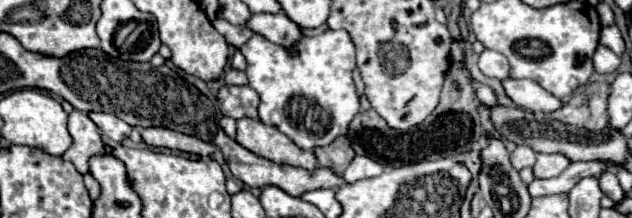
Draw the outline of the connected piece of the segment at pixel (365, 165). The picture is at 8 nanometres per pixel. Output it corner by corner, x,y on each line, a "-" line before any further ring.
355,155
355,159
349,163
349,167
343,173
345,183
355,183
359,179
369,179
369,177
377,177
383,173
383,165
373,161
371,157
365,155

